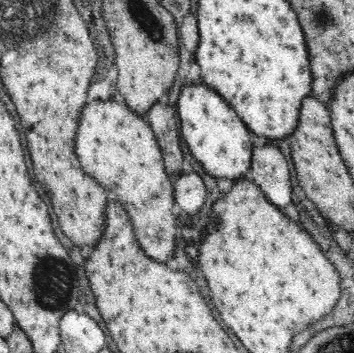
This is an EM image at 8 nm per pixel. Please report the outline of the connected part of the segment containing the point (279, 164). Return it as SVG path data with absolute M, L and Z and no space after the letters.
M271 144L252 148L248 177L265 193L273 205L283 210L293 203L289 164L285 156Z

